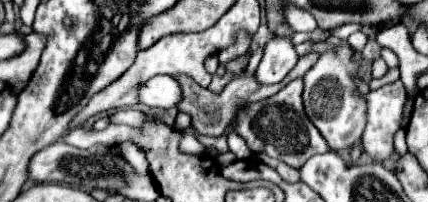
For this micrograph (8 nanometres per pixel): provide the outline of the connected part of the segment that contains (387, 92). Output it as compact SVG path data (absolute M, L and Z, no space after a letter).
M394 82L372 90L364 96L368 104L368 122L362 134L364 152L372 160L384 160L394 154L394 134L400 128L402 108L406 102L406 88L402 82Z

